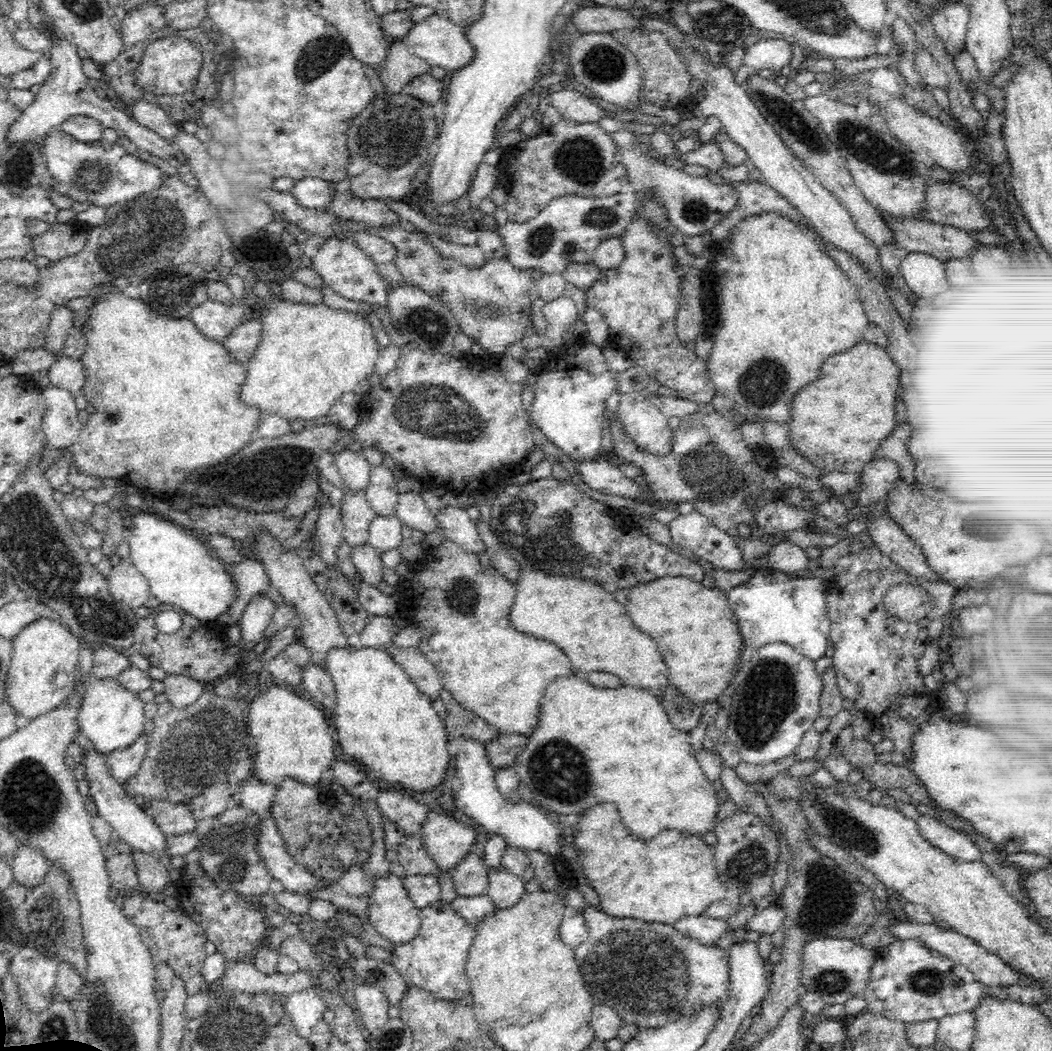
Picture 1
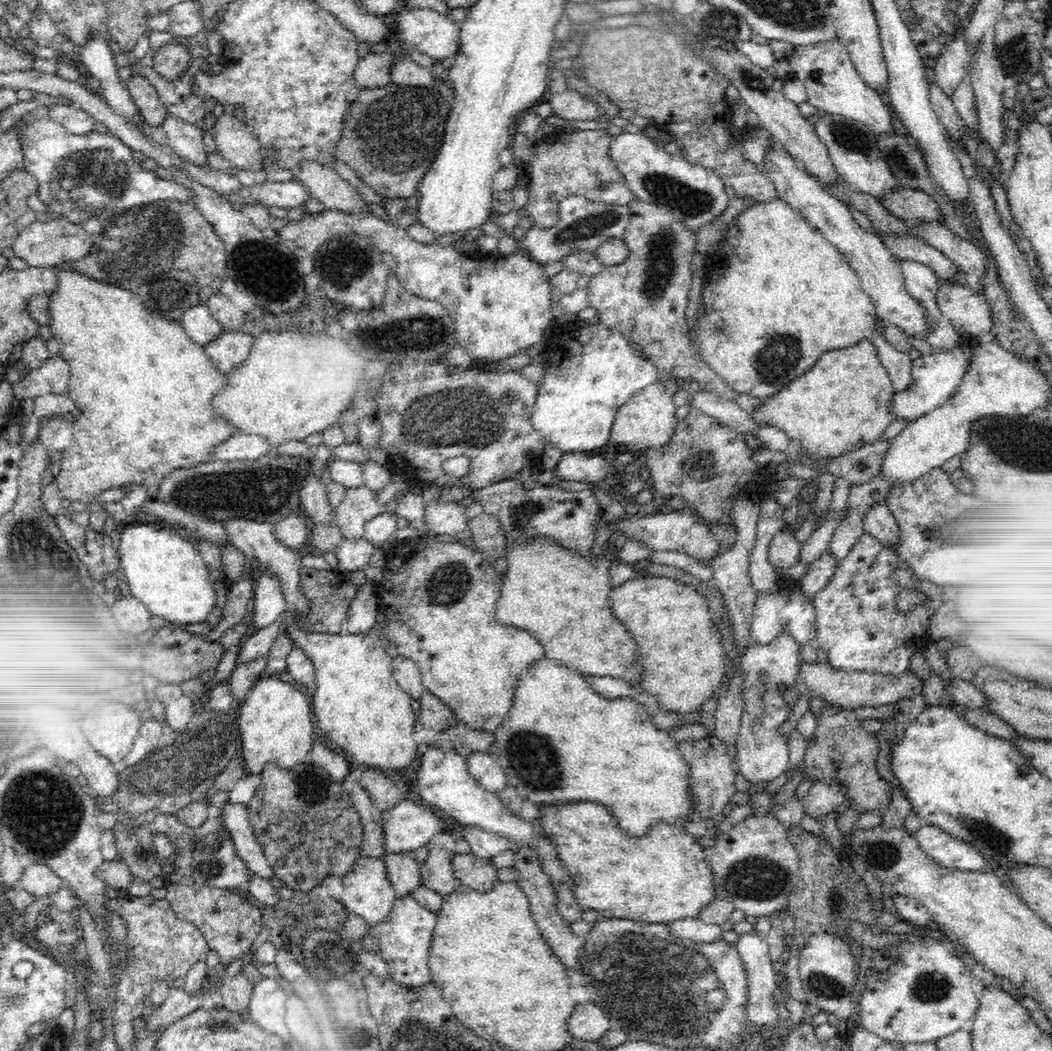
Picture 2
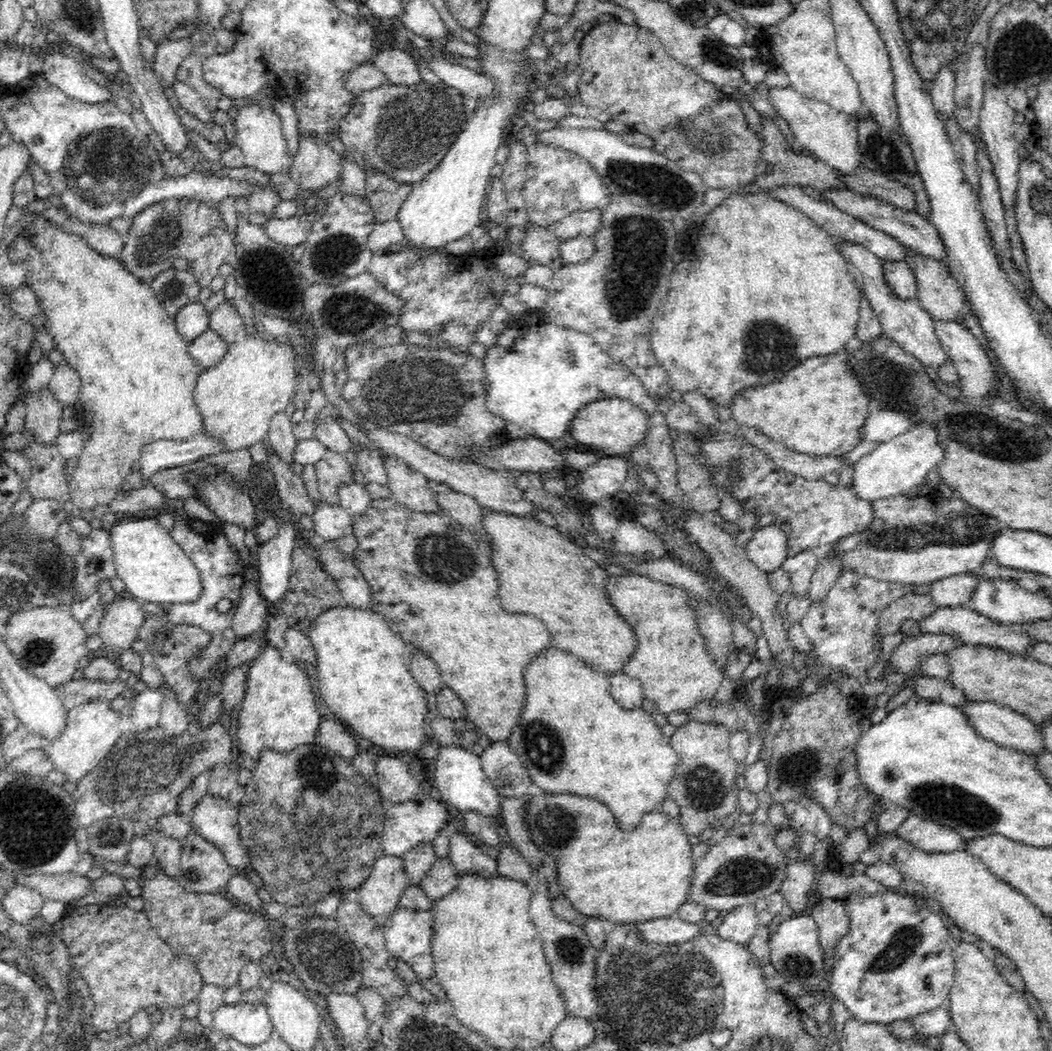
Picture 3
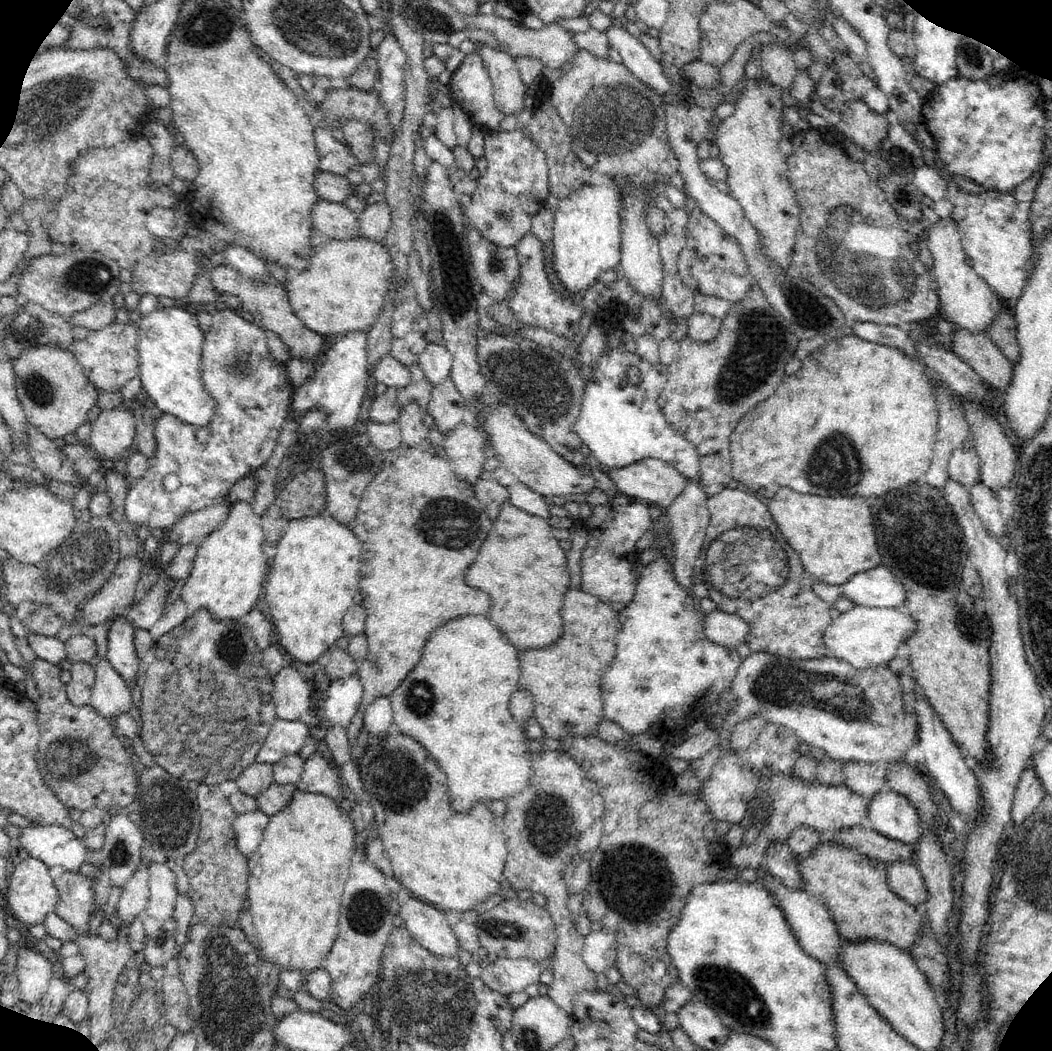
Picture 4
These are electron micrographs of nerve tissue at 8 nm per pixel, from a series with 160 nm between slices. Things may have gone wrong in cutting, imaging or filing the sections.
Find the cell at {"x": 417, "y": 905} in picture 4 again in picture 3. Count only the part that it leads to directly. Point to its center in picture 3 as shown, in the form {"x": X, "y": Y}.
{"x": 673, "y": 930}

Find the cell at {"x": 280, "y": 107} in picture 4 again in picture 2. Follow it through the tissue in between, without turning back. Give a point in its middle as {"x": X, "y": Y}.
{"x": 144, "y": 388}

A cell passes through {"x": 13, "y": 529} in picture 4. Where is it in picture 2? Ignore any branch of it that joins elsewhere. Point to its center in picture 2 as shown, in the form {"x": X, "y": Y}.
{"x": 112, "y": 727}

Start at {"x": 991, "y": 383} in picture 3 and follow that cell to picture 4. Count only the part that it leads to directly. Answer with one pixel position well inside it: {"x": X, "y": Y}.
{"x": 985, "y": 502}

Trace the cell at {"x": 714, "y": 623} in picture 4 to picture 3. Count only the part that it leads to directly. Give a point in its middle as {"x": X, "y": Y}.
{"x": 768, "y": 547}

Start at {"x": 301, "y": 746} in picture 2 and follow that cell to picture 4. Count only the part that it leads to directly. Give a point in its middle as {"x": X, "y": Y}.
{"x": 228, "y": 575}

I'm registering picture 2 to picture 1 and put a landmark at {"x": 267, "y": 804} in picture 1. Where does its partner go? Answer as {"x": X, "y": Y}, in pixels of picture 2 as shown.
{"x": 257, "y": 801}

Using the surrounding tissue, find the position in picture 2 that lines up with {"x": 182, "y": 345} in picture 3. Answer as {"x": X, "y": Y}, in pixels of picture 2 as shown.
{"x": 179, "y": 343}

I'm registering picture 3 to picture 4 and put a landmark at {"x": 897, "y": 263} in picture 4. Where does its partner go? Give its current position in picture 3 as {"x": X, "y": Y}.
{"x": 725, "y": 111}

